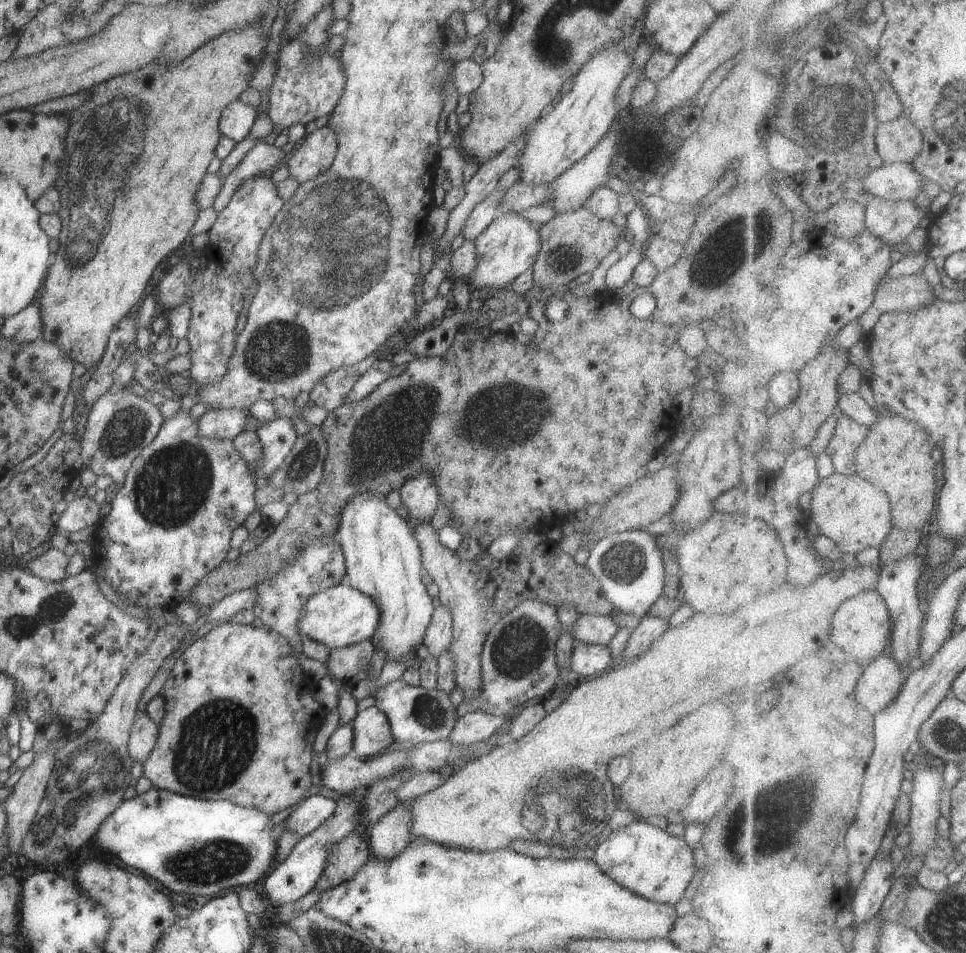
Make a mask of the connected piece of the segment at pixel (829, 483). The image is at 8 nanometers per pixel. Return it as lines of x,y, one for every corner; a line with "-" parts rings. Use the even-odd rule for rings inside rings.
835,472
824,477
813,490
813,519
823,536
835,539
845,553
857,555
866,548
874,547
880,550
895,528
893,510
890,494
874,486
870,480
864,480
862,476
844,476
-
848,522
854,522
854,532
850,532

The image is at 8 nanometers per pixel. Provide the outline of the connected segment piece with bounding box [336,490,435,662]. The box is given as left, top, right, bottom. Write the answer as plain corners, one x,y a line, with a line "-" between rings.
359,490
357,495
342,509
336,540
341,544
345,558
345,576
341,584
367,594
381,612
378,626
370,640
375,649
384,652
386,660
398,662
402,656
417,650
425,639
425,632
430,624
434,606
423,583
424,570
421,565
421,550
409,529
408,518
400,518
396,510
386,503
386,498
370,495
369,490

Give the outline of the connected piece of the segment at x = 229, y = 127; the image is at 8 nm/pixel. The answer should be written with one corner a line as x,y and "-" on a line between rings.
239,99
231,102
222,110
219,120
221,136
228,136
237,143
249,136
250,129
256,120
257,110

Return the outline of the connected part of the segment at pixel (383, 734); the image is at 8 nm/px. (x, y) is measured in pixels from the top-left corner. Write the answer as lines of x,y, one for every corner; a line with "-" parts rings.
376,705
358,712
350,724
354,729
350,754
356,758
372,759
394,744
387,716

